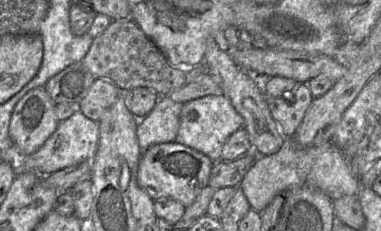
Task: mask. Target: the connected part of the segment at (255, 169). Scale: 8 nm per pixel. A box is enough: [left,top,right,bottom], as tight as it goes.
[240,138,360,211]

